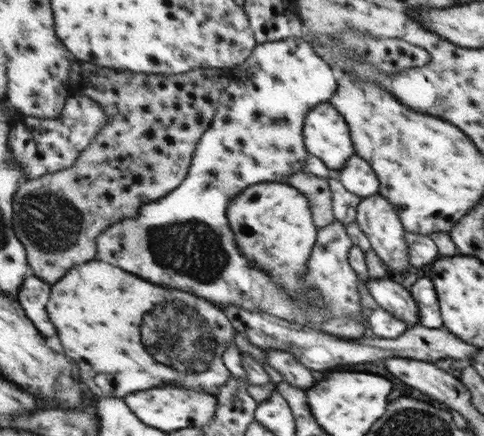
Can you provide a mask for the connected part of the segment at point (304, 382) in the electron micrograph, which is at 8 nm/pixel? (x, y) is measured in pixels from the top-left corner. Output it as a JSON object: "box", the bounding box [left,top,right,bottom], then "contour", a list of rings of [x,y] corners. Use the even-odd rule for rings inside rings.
{"box":[264,348,316,391],"contour":[[[268,348],[264,352],[267,365],[280,373],[286,384],[304,391],[311,390],[316,385],[316,377],[312,377],[312,370],[304,367],[292,352],[276,348]]]}

